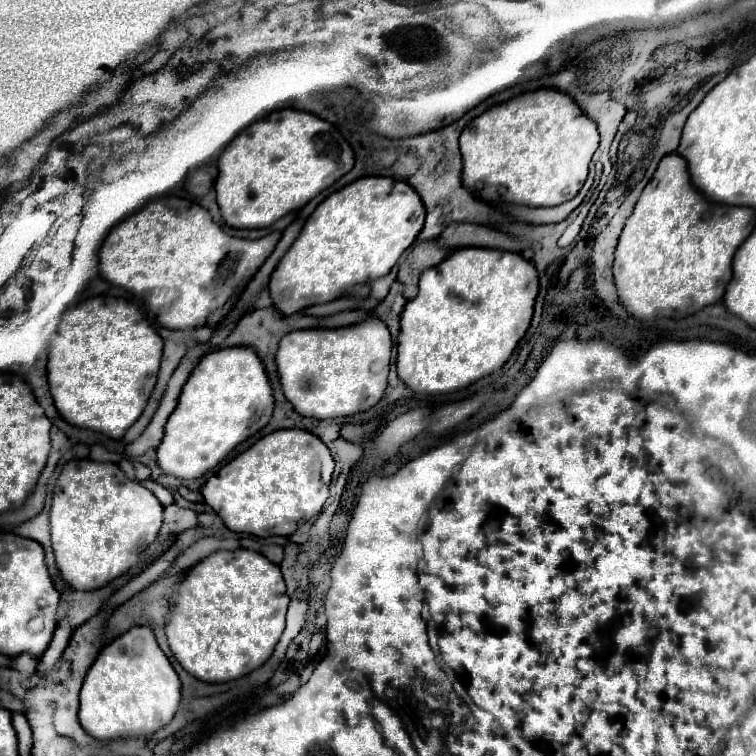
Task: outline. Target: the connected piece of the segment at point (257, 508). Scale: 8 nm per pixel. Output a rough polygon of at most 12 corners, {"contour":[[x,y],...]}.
{"contour":[[276,430],[202,496],[234,532],[290,536],[316,516],[334,460]]}

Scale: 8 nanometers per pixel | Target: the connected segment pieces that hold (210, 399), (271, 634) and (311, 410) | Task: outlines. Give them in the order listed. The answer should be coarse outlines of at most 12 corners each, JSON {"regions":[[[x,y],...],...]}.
{"regions":[[[252,346],[208,352],[158,464],[198,478],[270,422]],[[218,550],[170,596],[182,668],[230,682],[274,652],[280,566]],[[380,318],[288,332],[276,364],[302,416],[364,412],[384,396]]]}

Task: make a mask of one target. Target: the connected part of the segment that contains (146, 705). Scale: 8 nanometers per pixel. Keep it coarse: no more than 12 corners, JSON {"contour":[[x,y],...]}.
{"contour":[[150,626],[102,648],[80,690],[98,740],[152,734],[180,678]]}

